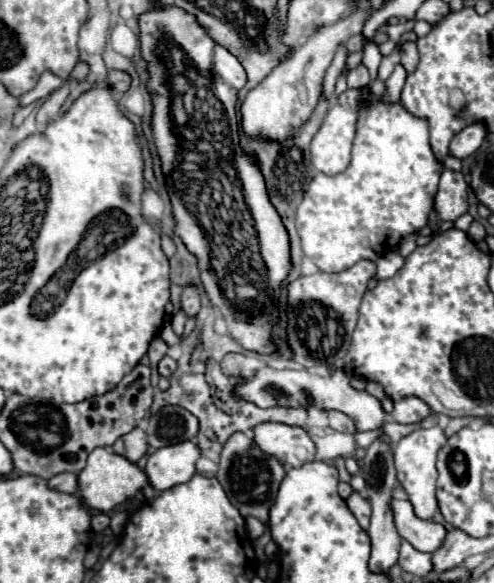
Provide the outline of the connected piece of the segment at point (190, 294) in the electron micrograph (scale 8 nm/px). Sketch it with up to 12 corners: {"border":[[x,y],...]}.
{"border":[[189,283],[183,287],[181,309],[187,315],[199,311],[199,289]]}

